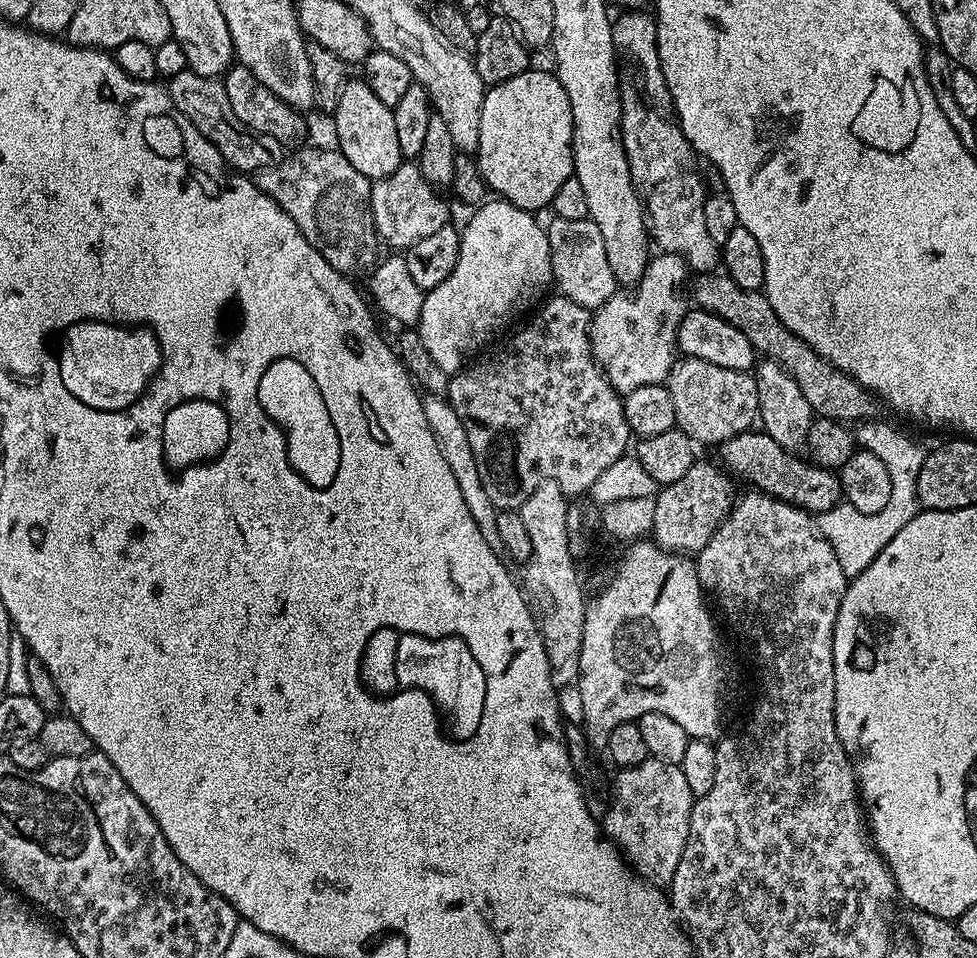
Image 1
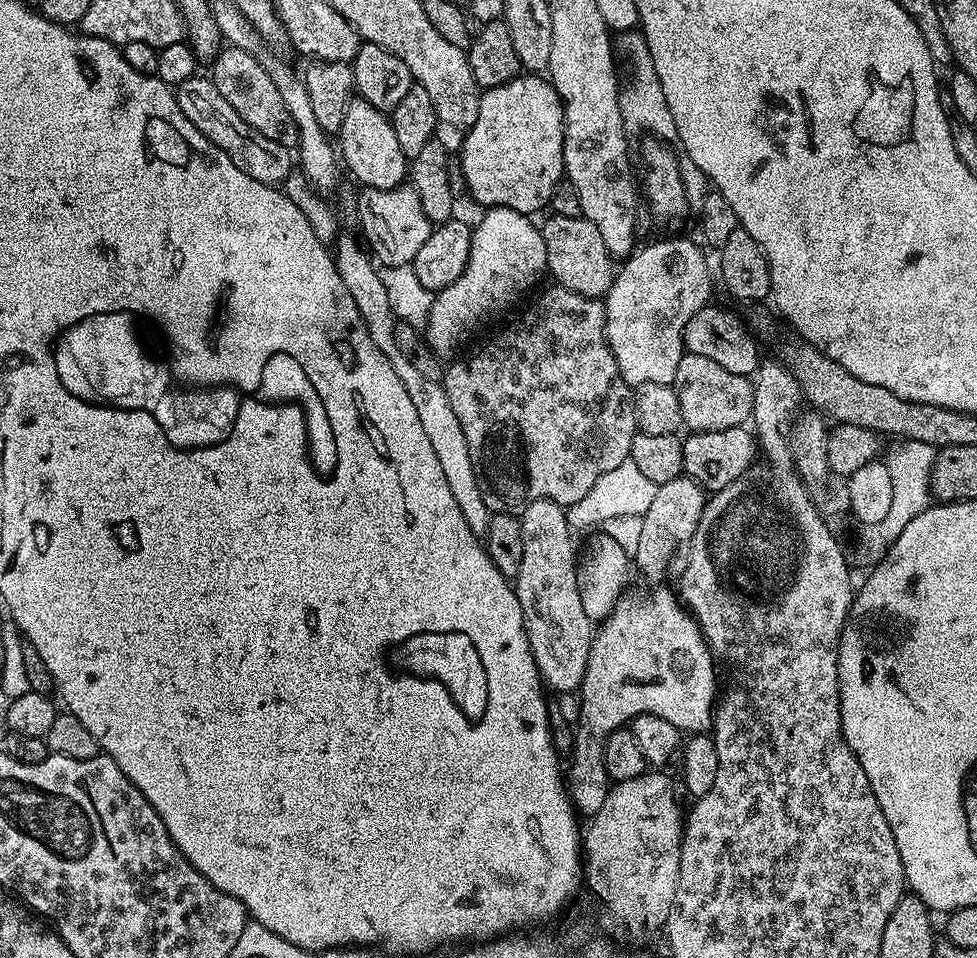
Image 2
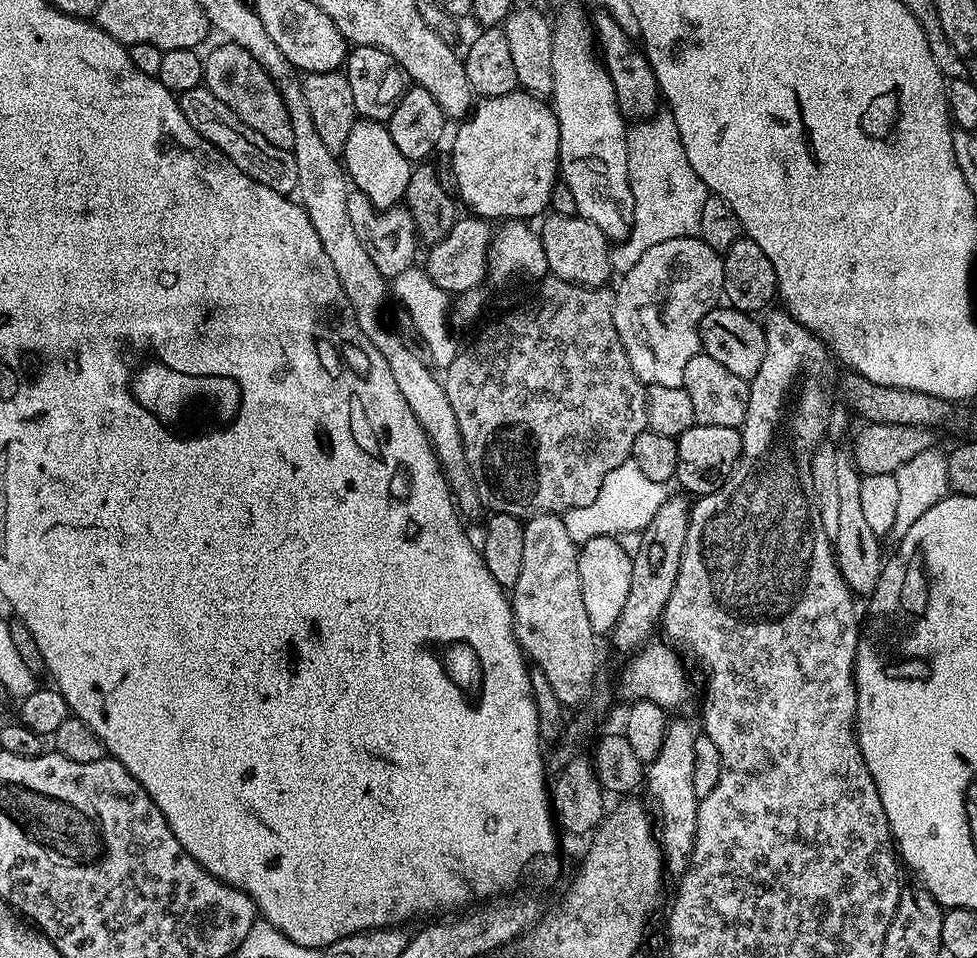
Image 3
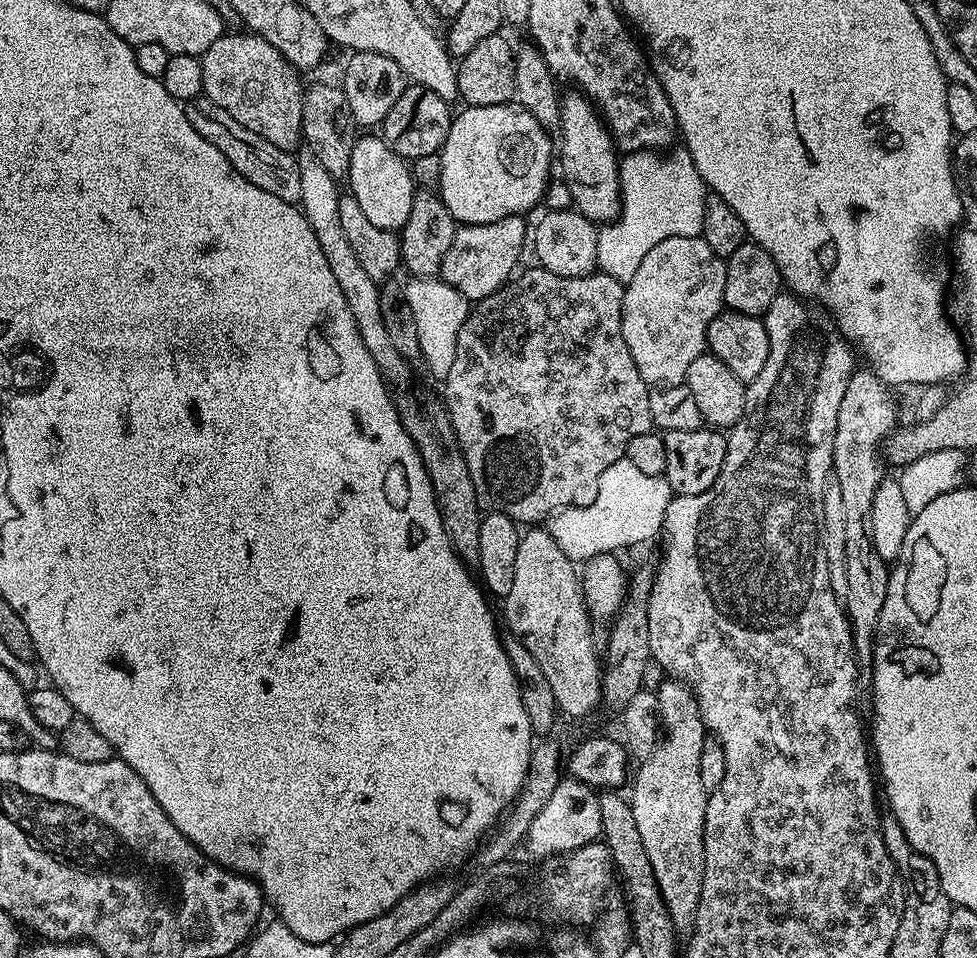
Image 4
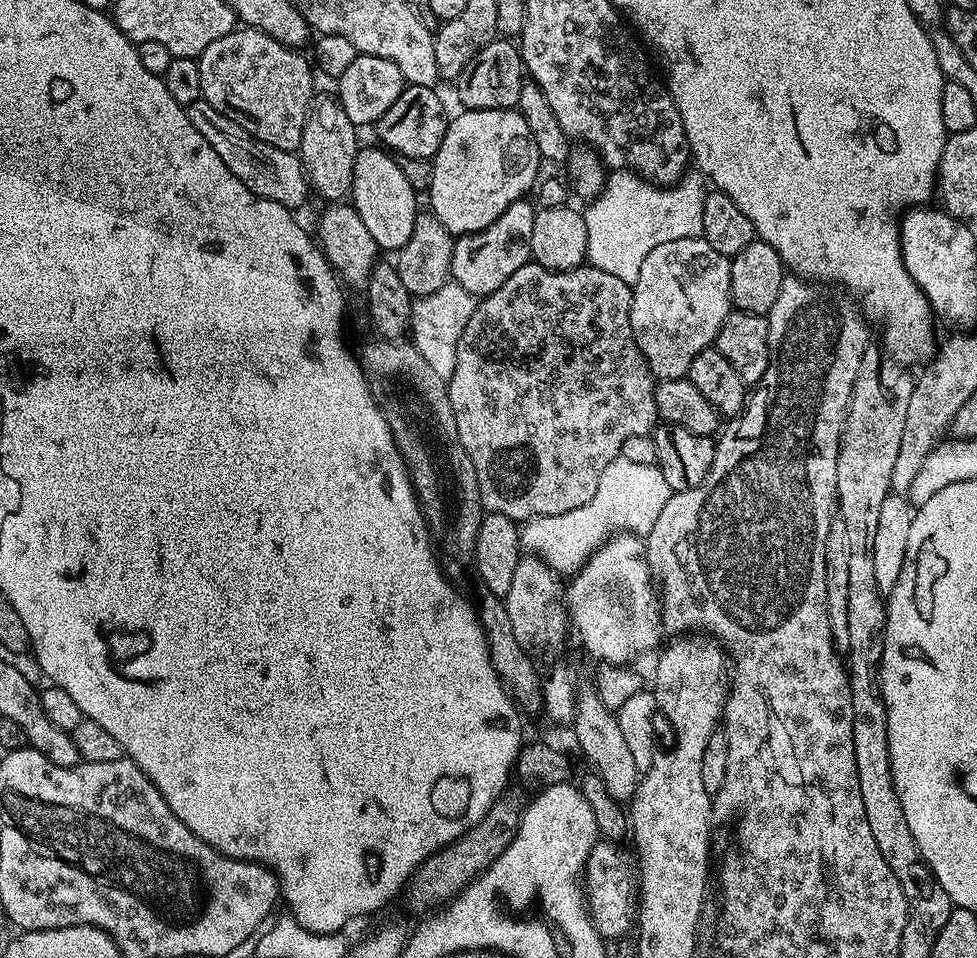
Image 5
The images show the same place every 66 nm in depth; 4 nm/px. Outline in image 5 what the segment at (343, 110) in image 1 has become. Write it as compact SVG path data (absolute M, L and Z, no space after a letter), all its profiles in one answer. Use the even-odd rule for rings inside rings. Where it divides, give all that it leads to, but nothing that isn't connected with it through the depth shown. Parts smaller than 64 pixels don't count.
M361 147L357 151L350 203L358 218L362 218L362 226L370 230L370 238L374 238L377 249L384 251L385 248L389 254L395 254L402 246L406 246L406 242L410 242L410 234L414 234L418 194L410 186L406 174L402 174L399 159L391 151L375 147Z

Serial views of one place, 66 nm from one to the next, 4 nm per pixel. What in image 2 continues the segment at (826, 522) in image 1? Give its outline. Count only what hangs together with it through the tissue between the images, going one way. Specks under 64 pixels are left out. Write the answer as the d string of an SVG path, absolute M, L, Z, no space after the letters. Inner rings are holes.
M904 440L889 456L886 463L890 474L894 478L894 503L890 505L890 514L882 518L882 522L869 524L864 531L864 556L871 562L879 561L880 557L888 553L892 543L906 530L906 525L914 522L918 514L922 514L933 503L932 495L932 471L938 449L926 442L917 440Z

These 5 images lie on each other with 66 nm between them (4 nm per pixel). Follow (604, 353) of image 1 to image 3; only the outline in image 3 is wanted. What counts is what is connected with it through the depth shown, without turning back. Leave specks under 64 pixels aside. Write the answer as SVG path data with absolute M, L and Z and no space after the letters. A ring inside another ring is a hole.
M696 236L670 238L670 242L658 242L658 246L650 246L650 250L646 250L646 254L642 254L642 258L638 258L638 263L635 264L634 270L623 273L619 280L620 285L615 285L614 288L616 293L614 326L618 330L618 338L622 342L626 354L630 358L630 366L634 366L634 374L638 374L641 384L645 386L657 384L658 386L682 388L684 386L686 366L689 364L690 358L694 358L702 350L700 347L700 323L702 318L706 318L708 311L721 303L724 294L724 262L721 253L714 251L710 246L706 246L706 242Z

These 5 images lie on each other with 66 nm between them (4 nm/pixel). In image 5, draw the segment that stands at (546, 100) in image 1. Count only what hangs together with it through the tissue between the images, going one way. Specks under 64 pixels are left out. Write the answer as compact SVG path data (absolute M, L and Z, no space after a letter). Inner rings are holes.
M516 108L502 110L460 110L448 121L448 129L442 138L442 146L438 146L432 157L432 177L430 190L426 194L433 216L446 226L453 237L469 236L471 232L486 230L514 202L525 199L537 187L542 159L538 146L534 142L534 134L530 134L530 126L526 126L526 118Z

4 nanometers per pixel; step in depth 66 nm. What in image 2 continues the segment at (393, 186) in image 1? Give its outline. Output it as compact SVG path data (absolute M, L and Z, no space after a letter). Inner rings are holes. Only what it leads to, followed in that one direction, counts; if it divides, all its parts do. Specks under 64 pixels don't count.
M411 186L392 188L388 192L377 188L361 187L359 191L356 212L360 215L360 228L365 236L363 239L370 245L371 255L384 268L411 265L412 259L418 254L419 248L425 244L426 238L430 238L434 227L422 210L422 202L418 202L418 194Z

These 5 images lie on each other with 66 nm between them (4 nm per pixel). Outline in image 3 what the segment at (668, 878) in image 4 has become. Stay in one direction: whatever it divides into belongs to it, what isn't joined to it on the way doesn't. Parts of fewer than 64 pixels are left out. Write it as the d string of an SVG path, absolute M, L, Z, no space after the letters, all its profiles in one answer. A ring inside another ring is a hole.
M669 719L666 738L658 758L654 758L646 768L646 789L652 799L654 820L658 825L658 839L664 854L667 871L673 877L683 876L688 869L688 859L692 856L692 847L698 826L698 806L700 797L694 794L694 742L697 733L684 720Z

